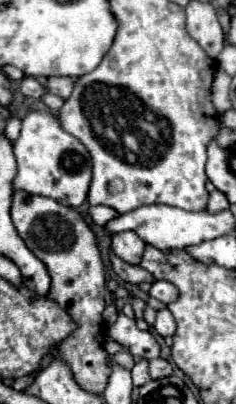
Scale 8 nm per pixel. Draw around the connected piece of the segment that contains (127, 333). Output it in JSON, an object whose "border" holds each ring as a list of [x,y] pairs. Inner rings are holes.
{"border":[[[124,313],[118,315],[116,323],[108,327],[108,337],[124,345],[132,355],[142,359],[156,359],[160,355],[160,345],[150,331],[140,331],[136,327],[136,319],[126,317]]]}

